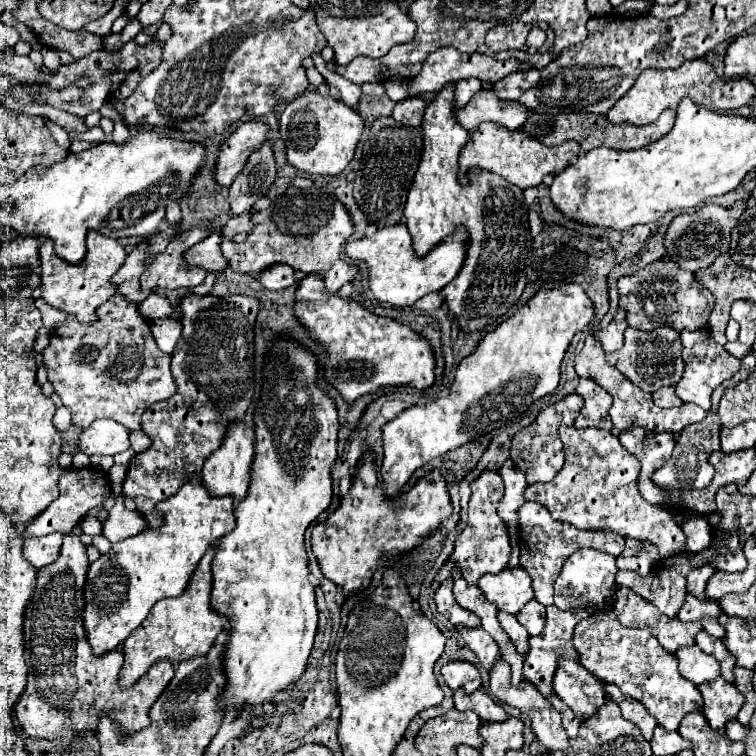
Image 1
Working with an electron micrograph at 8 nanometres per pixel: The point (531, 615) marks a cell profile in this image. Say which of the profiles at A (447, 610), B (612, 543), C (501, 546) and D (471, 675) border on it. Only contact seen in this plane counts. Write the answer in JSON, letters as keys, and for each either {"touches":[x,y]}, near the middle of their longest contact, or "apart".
{"A":"apart","B":{"touches":[539,602]},"C":"apart","D":"apart"}

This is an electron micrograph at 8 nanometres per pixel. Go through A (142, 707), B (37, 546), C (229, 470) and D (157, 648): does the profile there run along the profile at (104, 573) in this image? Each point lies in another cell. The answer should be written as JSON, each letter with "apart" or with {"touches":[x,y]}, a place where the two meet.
{"A":{"touches":[83,624]},"B":"apart","C":{"touches":[214,495]},"D":{"touches":[163,598]}}

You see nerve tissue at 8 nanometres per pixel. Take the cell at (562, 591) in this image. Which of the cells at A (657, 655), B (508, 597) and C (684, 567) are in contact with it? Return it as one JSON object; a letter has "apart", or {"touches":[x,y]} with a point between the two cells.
{"A":{"touches":[601,612]},"B":"apart","C":{"touches":[615,579]}}

